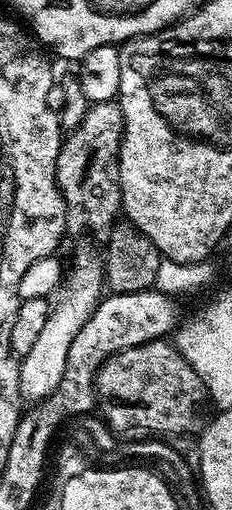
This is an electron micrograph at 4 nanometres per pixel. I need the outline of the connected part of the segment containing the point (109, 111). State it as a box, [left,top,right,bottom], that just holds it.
[57,102,125,232]

